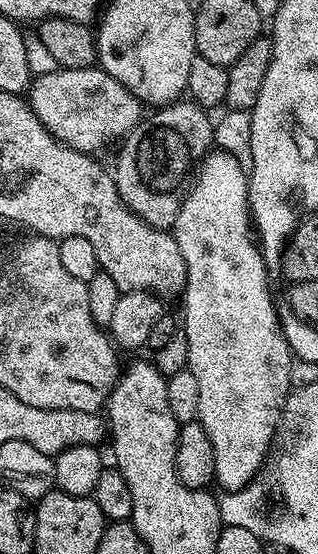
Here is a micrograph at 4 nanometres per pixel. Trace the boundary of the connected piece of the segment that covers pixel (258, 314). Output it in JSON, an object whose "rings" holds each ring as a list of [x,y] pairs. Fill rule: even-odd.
{"rings":[[[205,156],[209,163],[200,160],[199,165],[205,168],[205,175],[196,172],[195,177],[201,183],[193,179],[191,186],[186,194],[183,205],[177,214],[177,220],[173,222],[171,234],[179,245],[179,253],[183,253],[183,261],[187,265],[188,281],[185,283],[183,300],[185,299],[185,323],[183,319],[183,330],[187,337],[189,346],[189,365],[188,370],[195,373],[195,382],[199,385],[199,413],[197,419],[207,429],[207,437],[211,437],[211,449],[215,449],[215,473],[216,484],[221,485],[225,491],[241,491],[248,487],[250,483],[262,474],[263,468],[267,463],[267,456],[275,443],[275,436],[281,426],[281,410],[285,407],[285,396],[291,390],[289,383],[289,366],[295,363],[294,356],[291,354],[291,343],[285,340],[285,335],[281,332],[281,323],[277,320],[277,307],[273,304],[273,295],[269,292],[270,272],[267,270],[264,255],[261,254],[260,246],[255,242],[251,234],[251,212],[249,209],[249,180],[246,168],[241,167],[235,157],[229,158],[229,163],[213,163],[213,159]]]}

